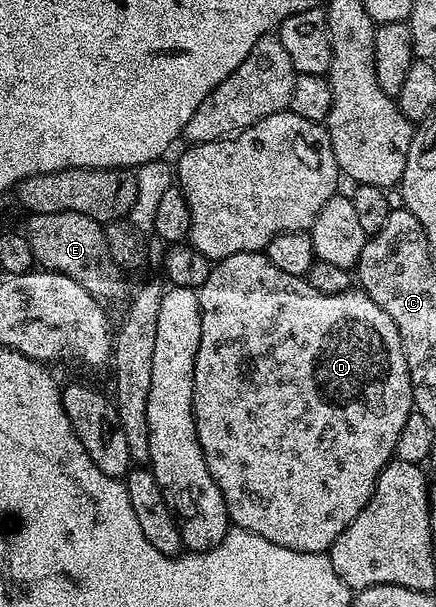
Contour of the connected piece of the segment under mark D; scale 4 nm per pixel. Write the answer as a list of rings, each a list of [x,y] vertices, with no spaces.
[[[244,251],[243,253],[235,253],[226,259],[216,260],[210,266],[207,281],[203,281],[203,285],[197,291],[197,296],[199,297],[199,309],[201,310],[201,340],[199,341],[199,353],[195,357],[193,416],[195,417],[195,429],[199,437],[199,445],[203,449],[203,457],[207,461],[207,469],[211,473],[215,485],[219,485],[219,493],[223,493],[223,501],[227,505],[230,524],[247,529],[259,537],[267,537],[267,541],[275,541],[275,545],[283,545],[287,549],[295,549],[303,553],[328,552],[329,548],[333,546],[333,542],[339,537],[339,533],[343,533],[343,529],[347,529],[347,525],[351,525],[351,521],[355,521],[355,517],[359,517],[359,513],[363,513],[367,501],[371,501],[375,481],[379,477],[381,470],[389,464],[389,460],[396,456],[399,432],[403,429],[407,417],[415,410],[411,377],[407,369],[407,357],[403,353],[403,345],[399,341],[399,329],[395,329],[395,321],[391,321],[391,317],[387,317],[387,313],[383,313],[383,309],[379,309],[379,305],[375,305],[375,301],[371,301],[371,297],[367,297],[365,291],[350,289],[343,293],[319,293],[319,289],[315,289],[309,284],[308,278],[283,273],[283,269],[271,265],[268,257],[259,251]]]

